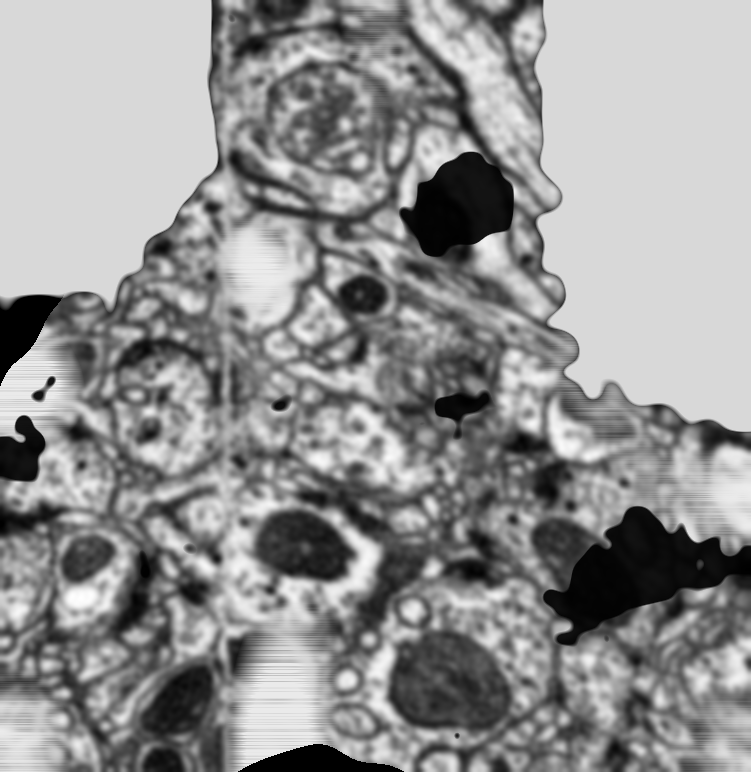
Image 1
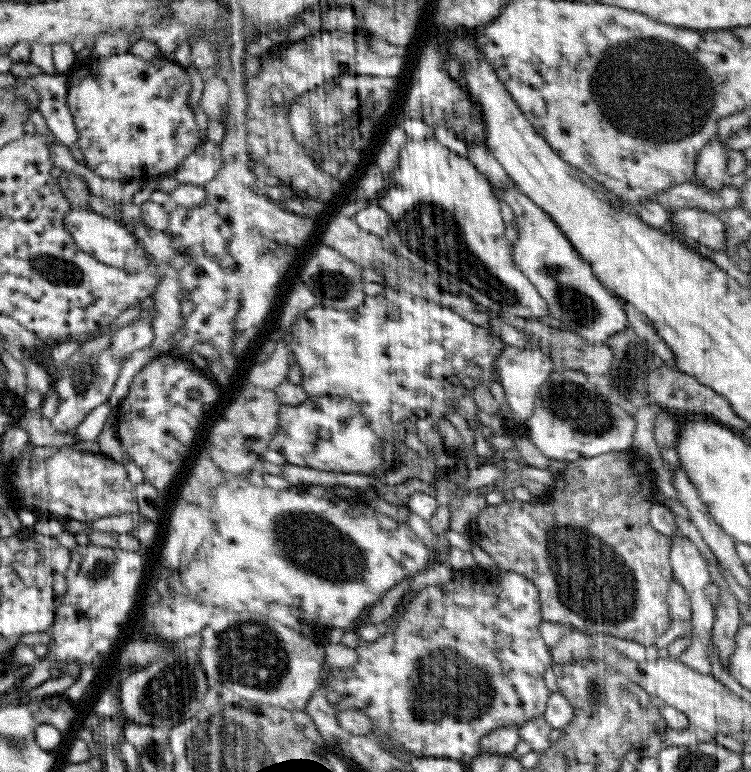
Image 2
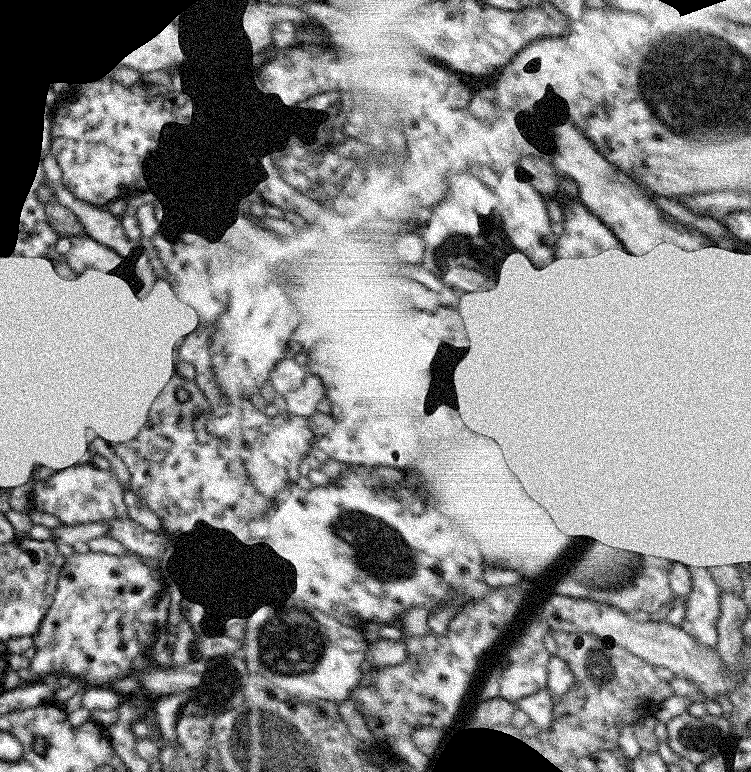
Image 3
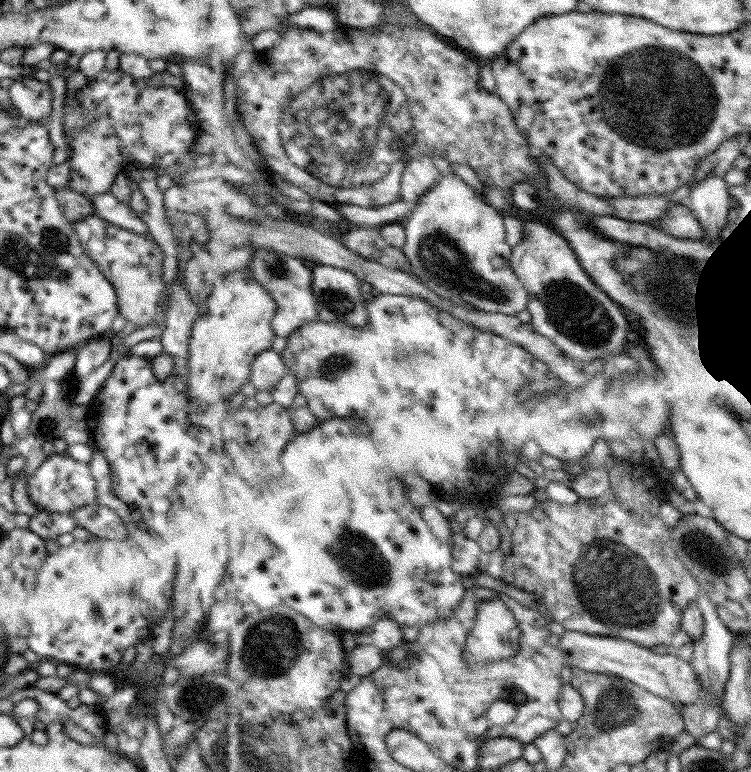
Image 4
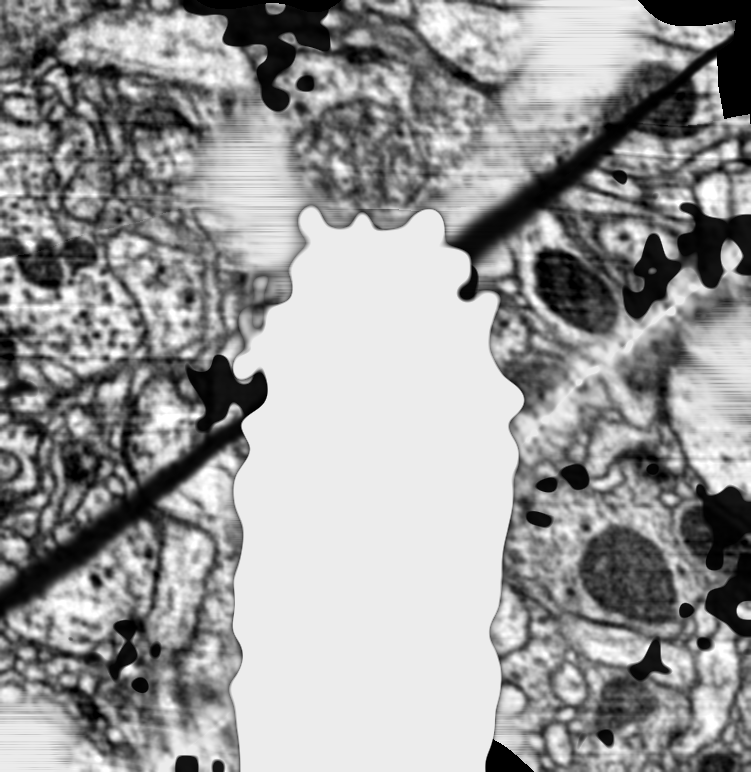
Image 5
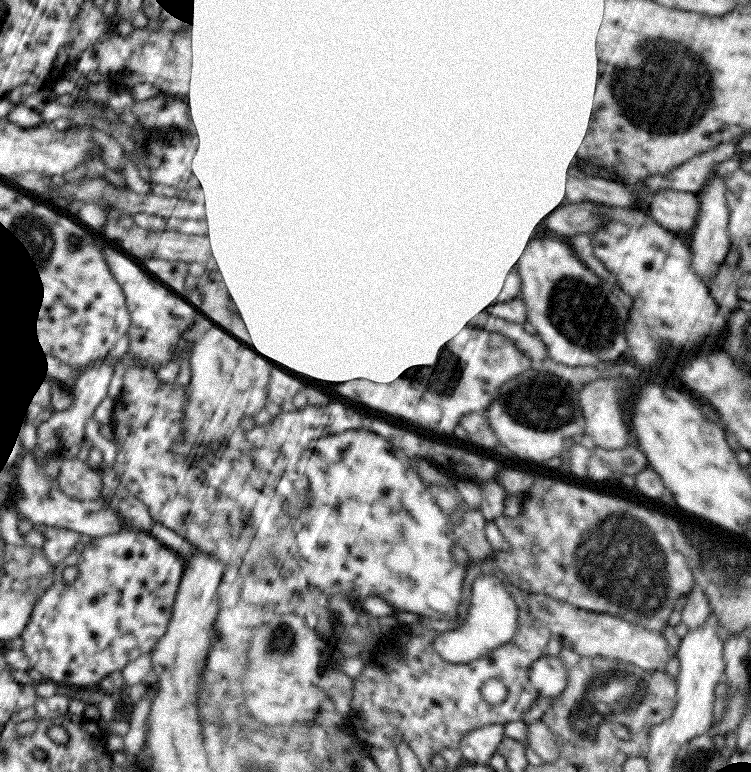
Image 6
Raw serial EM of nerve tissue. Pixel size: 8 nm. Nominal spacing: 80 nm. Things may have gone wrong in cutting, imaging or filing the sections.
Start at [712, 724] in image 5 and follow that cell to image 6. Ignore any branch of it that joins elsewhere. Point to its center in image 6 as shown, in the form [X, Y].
[702, 655]

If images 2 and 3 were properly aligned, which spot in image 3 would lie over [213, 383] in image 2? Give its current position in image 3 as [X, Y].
[201, 386]

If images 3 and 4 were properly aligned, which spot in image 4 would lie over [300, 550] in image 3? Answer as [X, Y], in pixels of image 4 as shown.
[281, 561]

